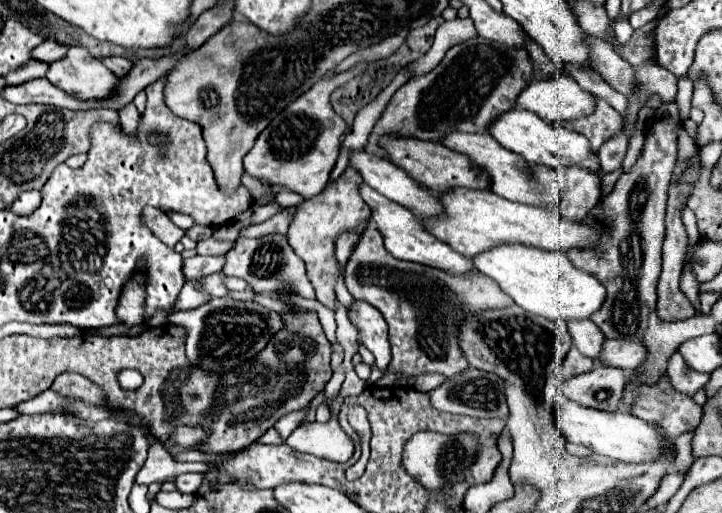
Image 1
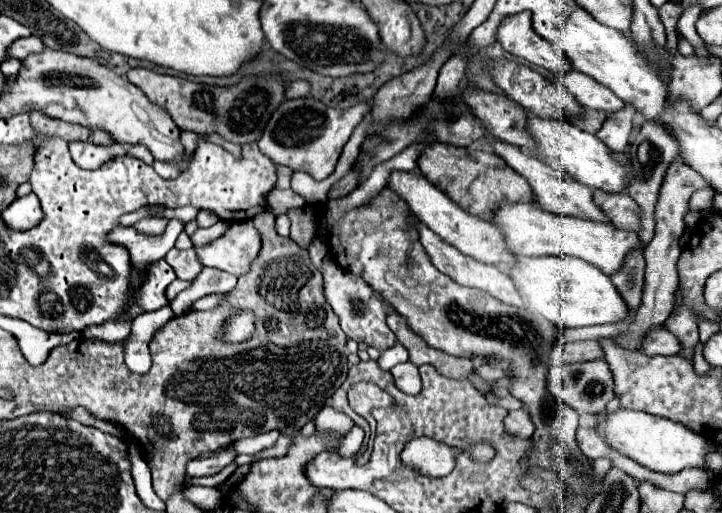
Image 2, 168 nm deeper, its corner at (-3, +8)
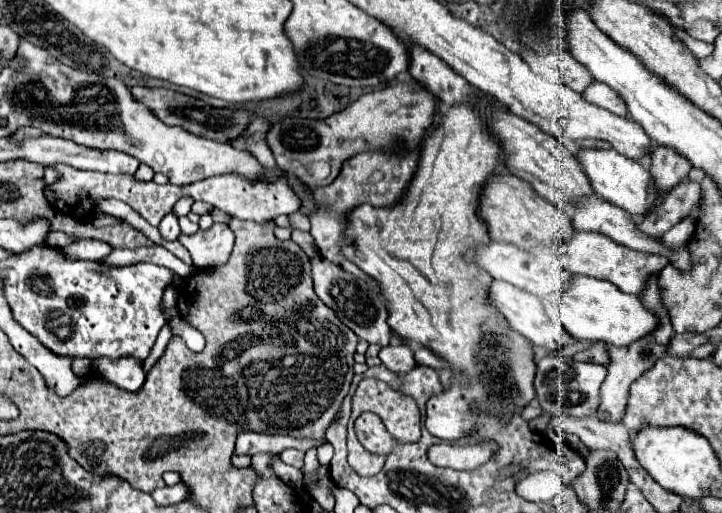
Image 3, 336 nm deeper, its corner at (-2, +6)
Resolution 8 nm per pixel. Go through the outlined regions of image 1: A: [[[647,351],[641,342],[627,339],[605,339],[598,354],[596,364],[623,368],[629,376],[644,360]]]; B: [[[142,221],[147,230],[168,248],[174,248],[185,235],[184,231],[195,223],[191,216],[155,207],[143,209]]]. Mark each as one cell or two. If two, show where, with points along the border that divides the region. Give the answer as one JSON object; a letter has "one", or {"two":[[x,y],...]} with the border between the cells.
{"A":"one","B":{"two":[[163,209],[173,221],[184,230]]}}

